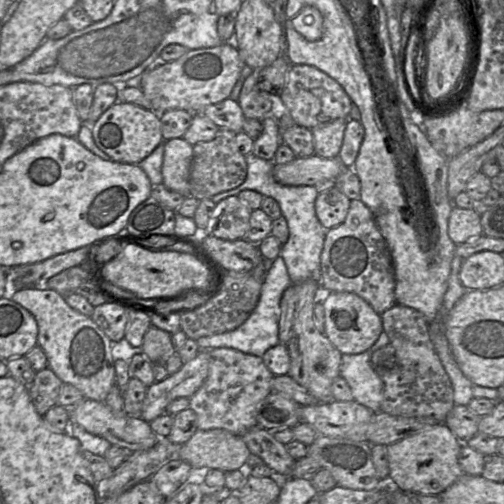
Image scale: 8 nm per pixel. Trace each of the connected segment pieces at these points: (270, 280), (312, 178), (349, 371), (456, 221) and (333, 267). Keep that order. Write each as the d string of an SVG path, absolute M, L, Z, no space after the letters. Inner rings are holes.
M281 255L268 263L257 306L248 319L235 330L201 337L196 340L200 350L213 348L233 348L246 354L262 357L264 353L279 342L280 302L284 291L292 284L286 264Z
M317 155L295 158L289 163L275 165L274 179L287 186L315 186L324 180L335 180L345 169L340 159Z
M382 331L377 341L360 354L342 354L340 376L351 388L353 401L364 405L374 413L380 412L384 397L384 384L371 365L371 355L389 342Z
M453 206L448 220L448 235L456 245L472 240L482 233L479 210Z
M353 199L344 222L325 234L320 260L319 284L329 292L352 292L381 315L396 304L395 273L391 253L371 210Z

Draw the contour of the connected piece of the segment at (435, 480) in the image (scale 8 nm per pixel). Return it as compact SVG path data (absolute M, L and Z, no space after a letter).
M438 423L388 445L389 483L405 493L440 496L464 474L458 461L462 443L444 423Z

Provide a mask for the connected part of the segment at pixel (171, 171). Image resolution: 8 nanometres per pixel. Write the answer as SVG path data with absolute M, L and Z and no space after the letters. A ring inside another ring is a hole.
M184 138L165 141L162 164L163 184L169 189L190 196L190 171L193 145Z

